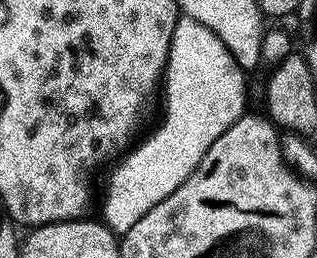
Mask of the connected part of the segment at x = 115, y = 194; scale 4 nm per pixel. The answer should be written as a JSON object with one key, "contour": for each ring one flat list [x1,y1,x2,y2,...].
{"contour":[[180,18,175,23,169,46,167,70,163,73,161,81,163,121,147,137,144,135,114,165,116,168,107,180,107,197,103,200,102,219,112,232,128,232,133,222,145,218,145,214,149,214,149,210,153,210,157,202,169,198,169,194,173,194,173,190,177,190,177,186,181,186,181,182,185,182,185,178,189,178,191,171,199,165,205,150,209,150,209,146,213,146,213,142,217,142,217,138,221,138,221,134,225,134,225,130,229,130,229,126,233,126,233,122,237,122,237,118,244,115,243,103,247,100,247,84,243,78,245,72,239,68,233,55,213,30,207,29,199,21,188,18]]}

